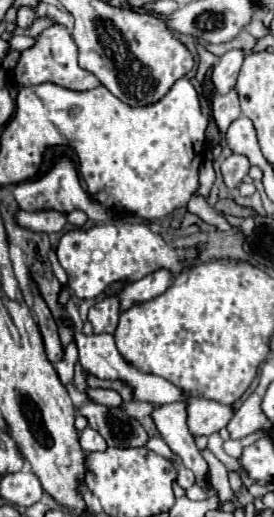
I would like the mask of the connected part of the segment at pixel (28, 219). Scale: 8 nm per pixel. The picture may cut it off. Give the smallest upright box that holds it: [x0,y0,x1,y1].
[16,211,66,233]

